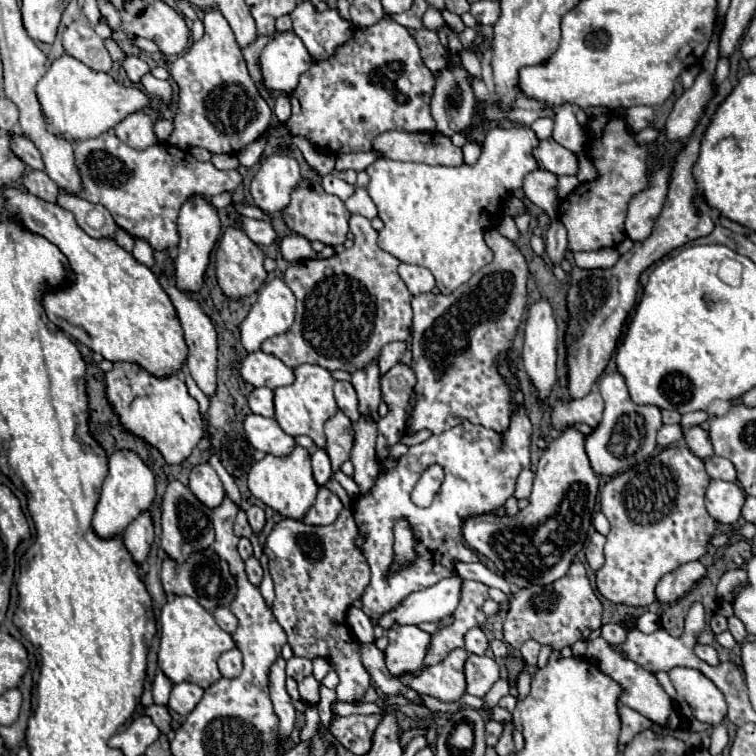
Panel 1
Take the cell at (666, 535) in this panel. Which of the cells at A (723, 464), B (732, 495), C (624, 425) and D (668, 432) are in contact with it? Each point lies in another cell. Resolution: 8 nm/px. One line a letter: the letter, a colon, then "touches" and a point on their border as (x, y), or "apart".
A: touches (706, 470)
B: touches (705, 504)
C: touches (630, 467)
D: touches (672, 445)

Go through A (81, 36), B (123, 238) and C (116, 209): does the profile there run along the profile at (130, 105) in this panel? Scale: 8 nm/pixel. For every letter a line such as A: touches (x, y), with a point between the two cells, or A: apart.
A: touches (86, 64)
B: apart
C: touches (95, 136)

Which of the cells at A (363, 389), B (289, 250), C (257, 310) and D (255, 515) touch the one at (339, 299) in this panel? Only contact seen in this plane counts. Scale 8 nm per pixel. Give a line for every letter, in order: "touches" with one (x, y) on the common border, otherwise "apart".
A: touches (365, 364)
B: touches (304, 260)
C: touches (294, 315)
D: apart

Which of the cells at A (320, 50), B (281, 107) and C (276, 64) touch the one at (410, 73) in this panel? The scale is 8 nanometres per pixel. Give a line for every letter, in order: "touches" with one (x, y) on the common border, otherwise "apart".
A: touches (336, 47)
B: touches (291, 108)
C: touches (300, 76)

